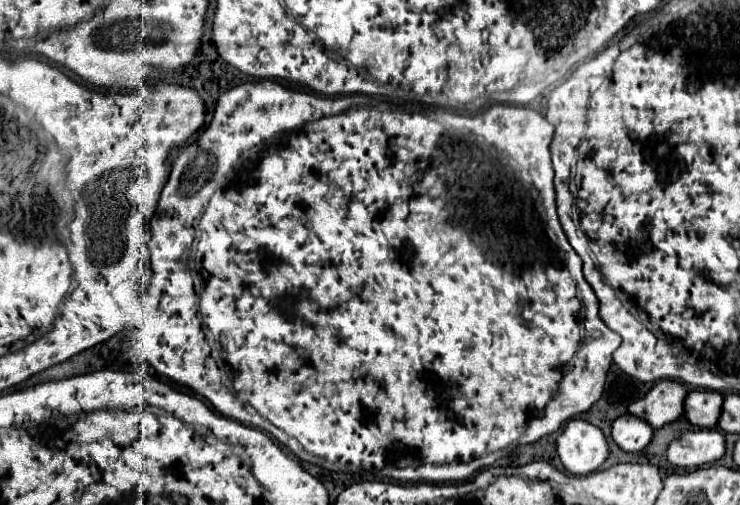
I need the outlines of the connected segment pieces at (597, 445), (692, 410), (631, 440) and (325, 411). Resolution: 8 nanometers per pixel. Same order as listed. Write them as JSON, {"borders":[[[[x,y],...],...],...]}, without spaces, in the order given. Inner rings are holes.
{"borders":[[[[569,420],[557,438],[557,454],[567,472],[589,474],[607,460],[609,448],[597,426],[585,420]]],[[[693,390],[685,398],[685,418],[699,428],[713,428],[719,420],[723,394],[711,390]]],[[[631,414],[619,416],[611,428],[613,442],[625,452],[641,452],[649,444],[651,436],[653,436],[653,428],[649,428],[647,422]]],[[[261,80],[261,82],[245,82],[227,90],[225,94],[219,96],[213,120],[207,126],[207,130],[201,134],[201,140],[183,148],[175,158],[169,180],[161,192],[157,212],[151,220],[149,252],[151,252],[153,276],[151,276],[151,284],[147,286],[147,294],[143,298],[145,316],[135,318],[133,350],[141,358],[145,358],[161,376],[167,376],[183,386],[189,386],[197,394],[207,398],[223,416],[239,420],[245,426],[253,426],[269,432],[281,444],[285,444],[299,460],[323,466],[327,470],[345,472],[347,468],[345,442],[329,440],[327,436],[351,436],[357,440],[355,442],[357,446],[353,446],[353,460],[349,460],[349,464],[353,462],[357,464],[357,468],[363,468],[365,472],[377,474],[381,478],[393,478],[399,482],[465,480],[473,472],[479,472],[485,466],[491,466],[495,460],[503,458],[511,446],[536,442],[545,435],[557,432],[561,424],[567,422],[569,418],[587,412],[593,406],[593,402],[601,398],[605,378],[611,366],[611,356],[619,348],[621,338],[617,336],[617,332],[609,330],[605,322],[599,318],[599,302],[597,296],[593,294],[593,288],[583,278],[581,258],[569,248],[567,250],[569,270],[567,270],[565,264],[557,258],[545,234],[545,226],[535,228],[535,224],[543,220],[543,206],[537,190],[541,190],[541,198],[545,198],[547,216],[557,216],[553,168],[551,168],[551,152],[549,152],[553,126],[539,112],[525,106],[495,104],[485,112],[476,114],[477,108],[463,108],[463,110],[447,108],[437,100],[431,100],[429,96],[419,96],[405,91],[402,94],[400,90],[393,91],[390,90],[391,88],[385,96],[341,94],[343,96],[335,95],[335,98],[331,98],[331,96],[321,96],[319,93],[313,94],[309,88],[298,87],[300,88],[279,84],[273,80]],[[261,142],[265,142],[265,146],[261,146],[261,150],[253,154],[253,160],[249,160],[249,156],[243,156],[233,176],[223,182],[225,174],[233,170],[239,156],[243,152],[249,152],[253,146]],[[199,216],[201,216],[199,220],[201,234],[195,252],[195,262],[203,278],[203,290],[198,298],[198,293],[193,290],[192,273],[181,257],[192,245],[195,220]],[[577,294],[585,302],[585,338],[579,350],[577,350],[579,346],[577,318],[579,318],[581,302]],[[203,326],[213,334],[215,342],[221,346],[219,348],[221,360],[215,360],[211,356],[211,348],[205,340]]]]}

